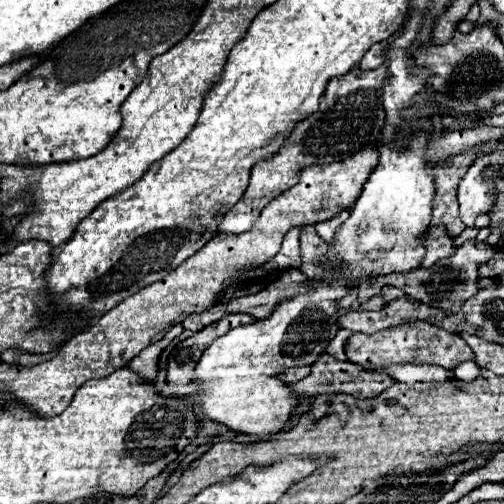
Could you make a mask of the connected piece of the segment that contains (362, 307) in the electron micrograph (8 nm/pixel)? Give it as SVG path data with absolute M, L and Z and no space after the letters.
M378 293L378 295L374 295L372 299L368 299L366 303L360 303L358 307L354 307L354 309L350 309L350 311L380 311L380 309L384 309L386 307L386 303L384 303L384 299L382 299L382 293Z

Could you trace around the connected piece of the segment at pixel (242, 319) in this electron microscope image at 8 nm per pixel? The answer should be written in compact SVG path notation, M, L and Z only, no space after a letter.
M230 313L224 315L218 323L204 327L202 331L198 331L196 335L184 339L168 357L168 367L166 367L166 381L171 385L184 385L194 381L193 374L189 374L194 365L198 363L198 359L202 357L202 353L206 351L206 347L220 335L226 335L230 329L240 325L248 325L254 323L256 319L252 315L246 313Z

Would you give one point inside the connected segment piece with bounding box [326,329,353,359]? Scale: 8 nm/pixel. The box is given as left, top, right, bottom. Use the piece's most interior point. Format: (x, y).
(335, 347)

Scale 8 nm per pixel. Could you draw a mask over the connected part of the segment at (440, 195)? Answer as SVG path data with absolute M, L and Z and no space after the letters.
M498 141L474 145L464 153L458 153L446 161L438 161L432 167L436 181L436 197L434 197L436 209L432 213L432 225L444 225L450 237L456 237L466 229L466 225L458 217L458 201L456 201L458 183L462 181L464 173L470 169L472 161L476 161L480 153L488 153L494 143Z

